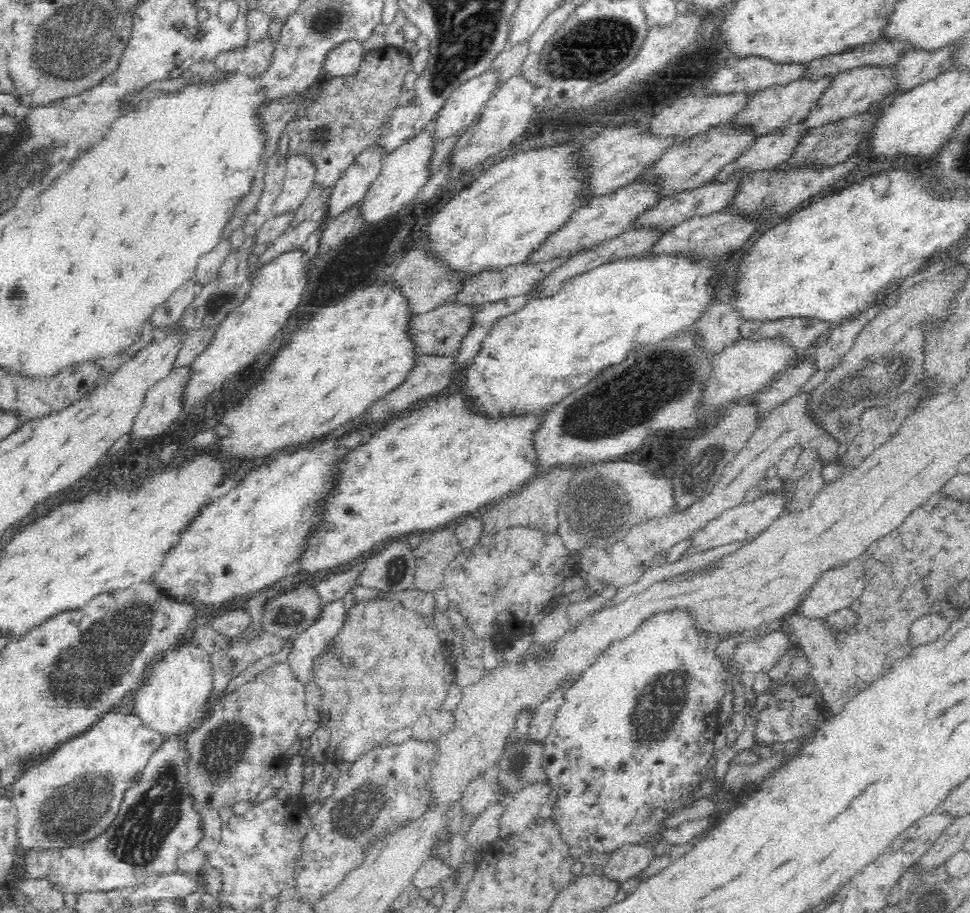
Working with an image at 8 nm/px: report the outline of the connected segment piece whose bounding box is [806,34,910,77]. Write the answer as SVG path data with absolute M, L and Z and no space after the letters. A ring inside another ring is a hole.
M882 36L871 42L855 45L839 54L825 55L810 62L808 77L841 73L860 65L897 65L910 46L900 37Z

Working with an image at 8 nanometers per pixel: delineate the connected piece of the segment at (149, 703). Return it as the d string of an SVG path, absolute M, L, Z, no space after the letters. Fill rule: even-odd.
M199 645L178 646L172 652L166 652L154 666L146 678L146 684L136 692L136 716L140 716L144 724L156 728L167 737L179 734L191 726L206 701L213 695L213 664L211 653Z

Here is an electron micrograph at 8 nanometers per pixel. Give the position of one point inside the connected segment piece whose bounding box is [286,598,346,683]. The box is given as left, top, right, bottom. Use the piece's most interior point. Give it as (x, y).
(309, 643)

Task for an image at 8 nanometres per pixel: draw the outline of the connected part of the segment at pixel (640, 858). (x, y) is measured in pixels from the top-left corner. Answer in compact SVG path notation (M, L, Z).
M624 845L608 858L608 862L602 866L602 874L610 881L626 886L626 880L648 867L653 856L646 845Z

